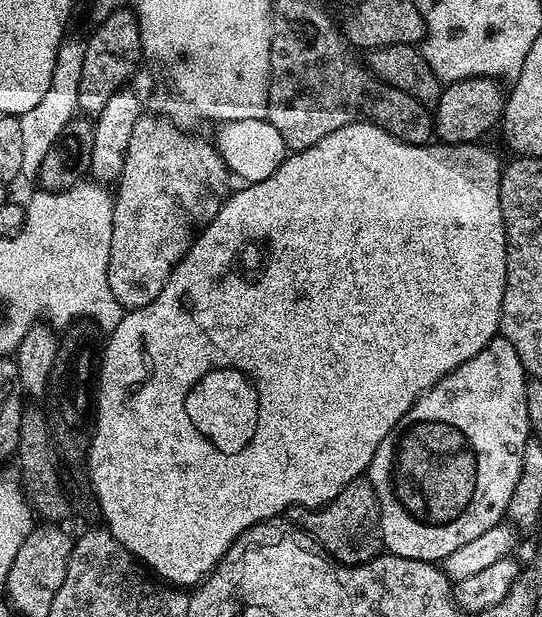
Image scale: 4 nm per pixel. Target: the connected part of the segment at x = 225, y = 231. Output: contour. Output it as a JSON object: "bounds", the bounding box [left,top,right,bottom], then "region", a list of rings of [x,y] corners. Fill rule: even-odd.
{"bounds":[85,122,507,588],"region":[[[356,122],[347,124],[343,128],[335,128],[331,136],[323,136],[319,144],[311,144],[311,148],[292,151],[267,176],[267,180],[259,180],[242,185],[242,190],[234,189],[229,197],[222,202],[219,212],[201,229],[191,248],[179,260],[179,264],[167,276],[167,284],[163,284],[163,292],[138,310],[130,310],[122,313],[116,328],[108,331],[103,342],[103,349],[99,359],[99,373],[97,376],[97,389],[95,391],[95,417],[91,422],[91,433],[89,436],[89,453],[85,455],[85,466],[87,467],[87,482],[93,488],[93,496],[97,500],[97,510],[105,517],[104,525],[119,540],[119,544],[132,554],[142,566],[148,568],[160,581],[174,588],[193,588],[202,580],[209,577],[216,566],[225,557],[226,552],[231,549],[234,542],[240,539],[246,530],[250,530],[255,524],[268,518],[276,518],[284,515],[286,511],[294,506],[306,508],[320,508],[335,500],[351,480],[362,477],[368,471],[371,460],[375,456],[375,448],[383,444],[383,436],[403,420],[405,413],[433,387],[443,376],[447,376],[455,368],[459,368],[471,356],[475,356],[493,338],[498,337],[501,324],[501,309],[503,308],[503,292],[505,291],[505,277],[507,276],[507,256],[505,255],[505,225],[501,215],[499,204],[499,184],[501,183],[501,171],[503,169],[503,158],[500,158],[493,150],[488,150],[485,144],[468,142],[467,144],[451,144],[450,142],[434,141],[432,144],[416,146],[407,144],[391,132],[379,128],[370,122]]]}

